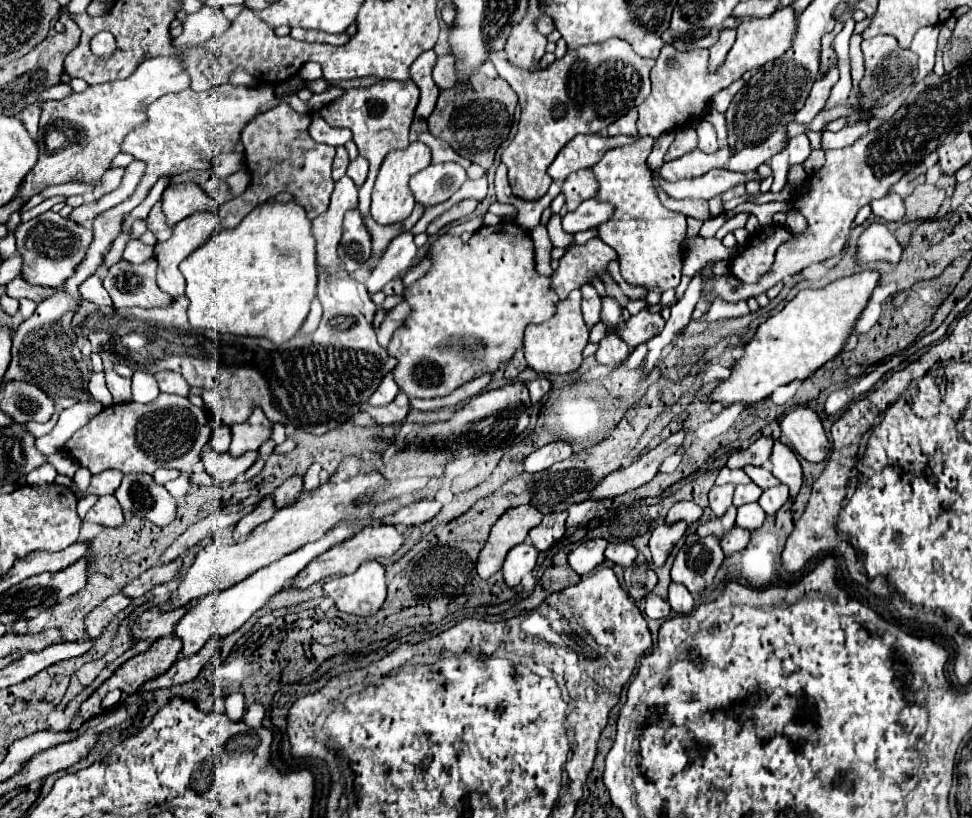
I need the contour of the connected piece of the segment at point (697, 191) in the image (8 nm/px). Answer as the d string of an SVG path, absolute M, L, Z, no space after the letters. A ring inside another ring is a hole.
M724 168L710 170L702 178L678 180L678 182L662 182L662 178L658 178L656 172L654 172L654 178L660 182L664 192L672 198L704 198L704 200L712 200L738 184L746 184L750 180L758 180L758 182L764 180L758 172L742 174L742 172L732 172L732 170L724 170Z

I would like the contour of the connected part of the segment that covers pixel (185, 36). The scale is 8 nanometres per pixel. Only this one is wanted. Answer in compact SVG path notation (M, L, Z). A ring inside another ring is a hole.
M202 4L202 8L194 14L186 14L182 22L182 34L174 38L174 46L196 46L206 42L210 36L224 32L230 26L230 20L224 18L220 8Z

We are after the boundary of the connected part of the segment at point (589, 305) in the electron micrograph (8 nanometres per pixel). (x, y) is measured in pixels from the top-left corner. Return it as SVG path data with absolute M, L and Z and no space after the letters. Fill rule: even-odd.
M582 286L582 312L584 312L584 322L588 330L602 320L602 300L594 286Z

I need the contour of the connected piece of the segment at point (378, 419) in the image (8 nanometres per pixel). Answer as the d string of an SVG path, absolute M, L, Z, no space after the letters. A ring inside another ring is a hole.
M402 392L388 406L382 406L382 408L364 406L364 412L368 412L376 424L398 424L398 422L402 422L406 418L408 410L410 410L408 398Z

